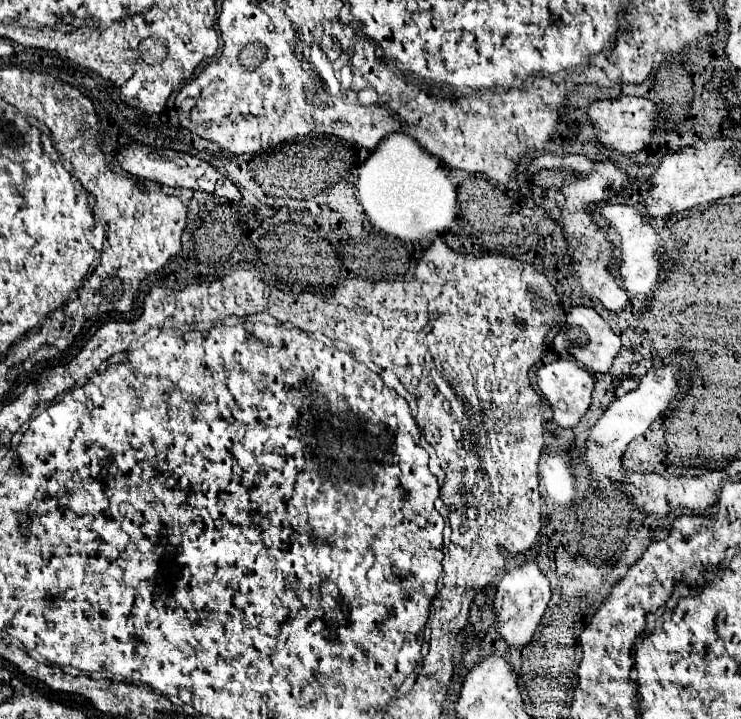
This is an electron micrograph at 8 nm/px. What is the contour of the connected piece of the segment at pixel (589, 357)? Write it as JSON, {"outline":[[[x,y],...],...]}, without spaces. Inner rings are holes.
{"outline":[[[573,306],[565,318],[565,324],[557,332],[553,346],[561,358],[573,358],[573,360],[581,362],[591,372],[609,372],[615,356],[619,354],[621,340],[619,340],[619,336],[615,336],[611,326],[597,314],[595,308]]]}

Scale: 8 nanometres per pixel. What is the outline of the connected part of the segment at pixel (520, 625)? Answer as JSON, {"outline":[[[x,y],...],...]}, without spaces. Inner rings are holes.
{"outline":[[[523,562],[517,568],[507,570],[503,580],[497,584],[497,596],[493,600],[493,612],[497,616],[497,632],[511,646],[525,646],[531,642],[535,628],[541,622],[541,616],[551,600],[549,578],[541,572],[537,562]]]}

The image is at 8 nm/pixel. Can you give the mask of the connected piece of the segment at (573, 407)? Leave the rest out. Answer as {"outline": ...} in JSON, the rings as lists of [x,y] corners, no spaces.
{"outline":[[[557,360],[541,366],[537,372],[537,386],[539,392],[549,400],[553,408],[553,418],[561,428],[575,428],[591,404],[593,378],[585,368],[577,366],[571,360]]]}

